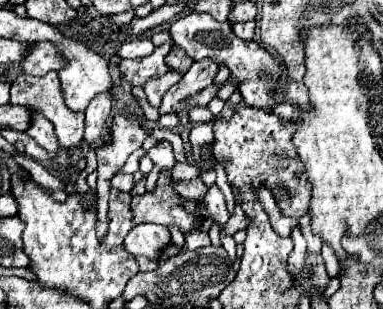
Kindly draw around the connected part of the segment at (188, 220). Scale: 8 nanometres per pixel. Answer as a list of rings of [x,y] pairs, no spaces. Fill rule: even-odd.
[[[167,168],[159,174],[153,192],[133,196],[131,212],[135,226],[143,222],[153,222],[167,228],[177,226],[183,234],[189,234],[197,228],[197,222],[203,220],[203,216],[193,214],[183,206],[185,198],[171,186],[171,170],[173,168]]]

